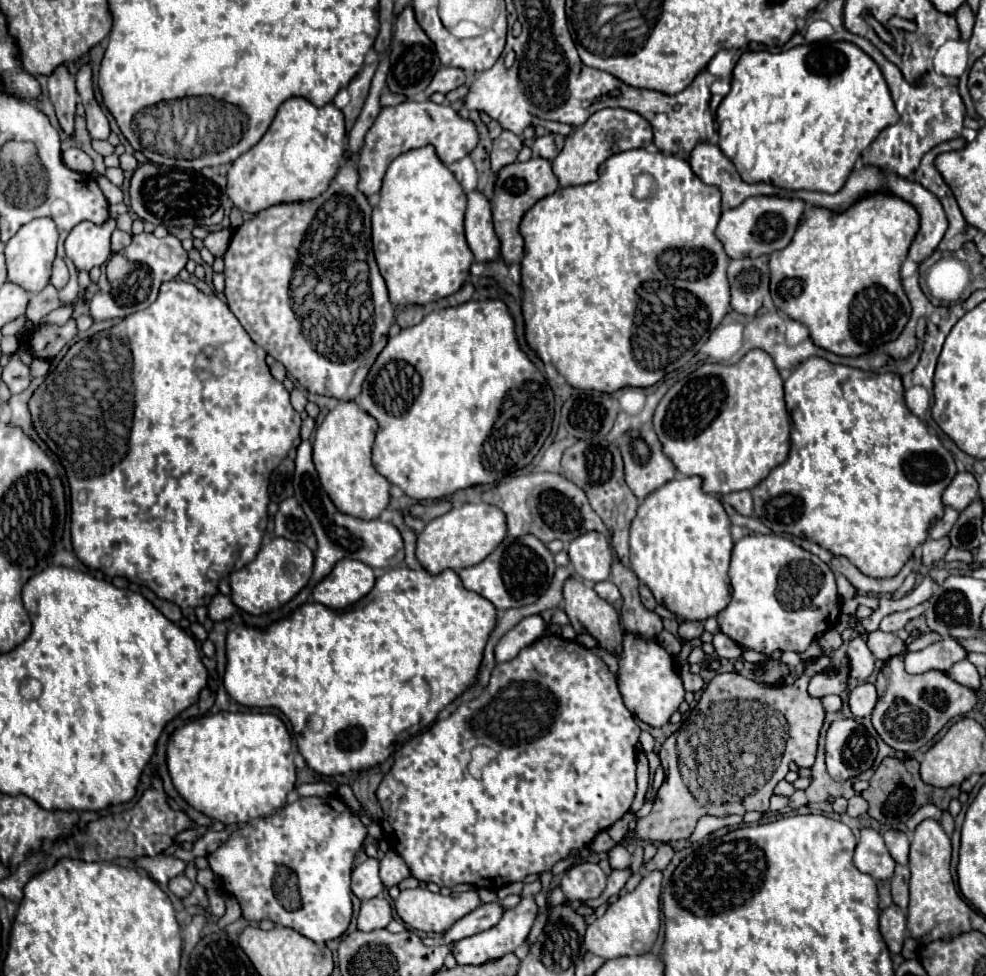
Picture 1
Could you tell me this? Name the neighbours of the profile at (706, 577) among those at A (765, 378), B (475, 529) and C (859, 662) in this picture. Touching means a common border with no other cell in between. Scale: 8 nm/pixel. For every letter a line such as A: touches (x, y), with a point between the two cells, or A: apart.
A: touches (701, 484)
B: apart
C: apart

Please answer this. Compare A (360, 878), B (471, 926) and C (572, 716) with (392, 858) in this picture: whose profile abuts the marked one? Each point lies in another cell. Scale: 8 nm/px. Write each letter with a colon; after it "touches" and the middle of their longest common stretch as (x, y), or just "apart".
A: touches (379, 874)
B: apart
C: touches (402, 859)

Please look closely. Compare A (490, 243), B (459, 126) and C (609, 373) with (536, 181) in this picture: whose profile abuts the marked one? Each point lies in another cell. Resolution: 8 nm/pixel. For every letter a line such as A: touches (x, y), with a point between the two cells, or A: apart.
A: touches (495, 231)
B: apart
C: touches (521, 219)

